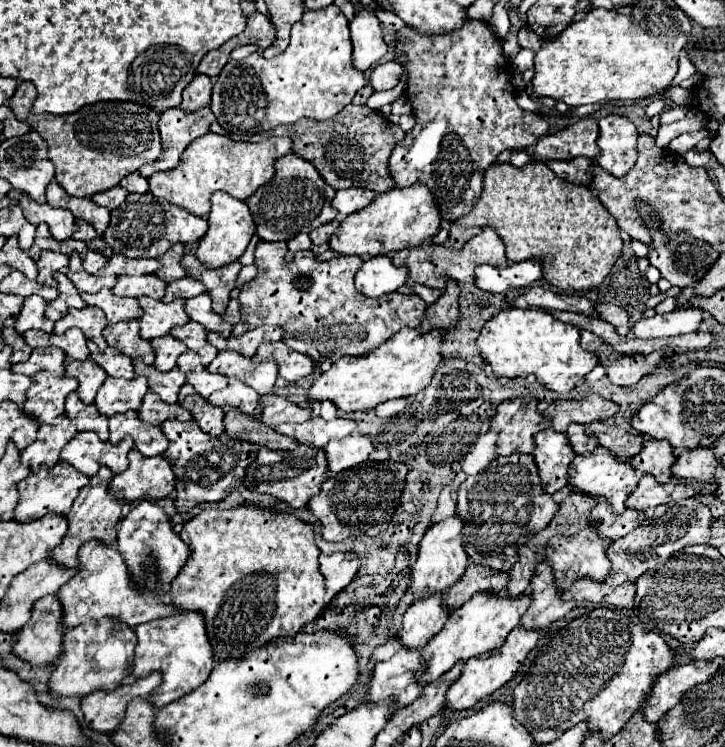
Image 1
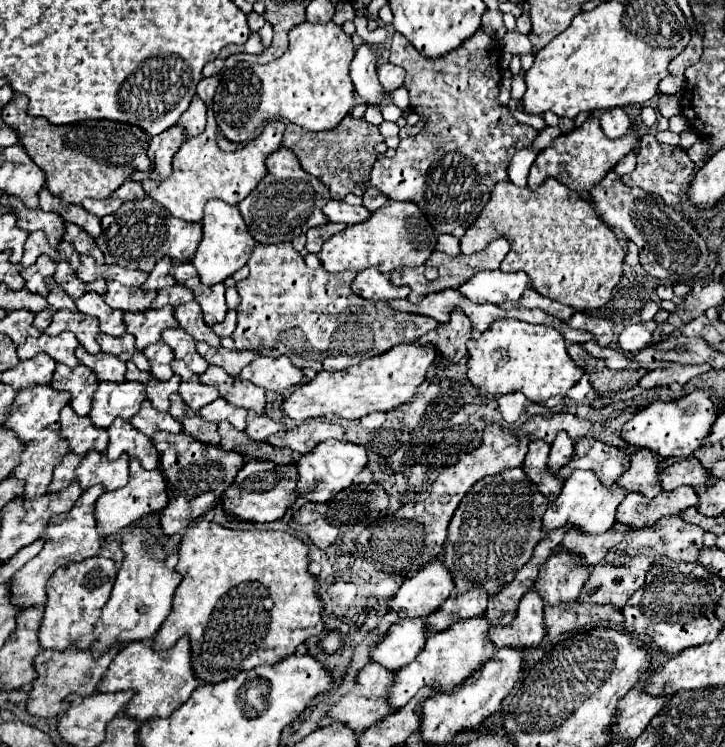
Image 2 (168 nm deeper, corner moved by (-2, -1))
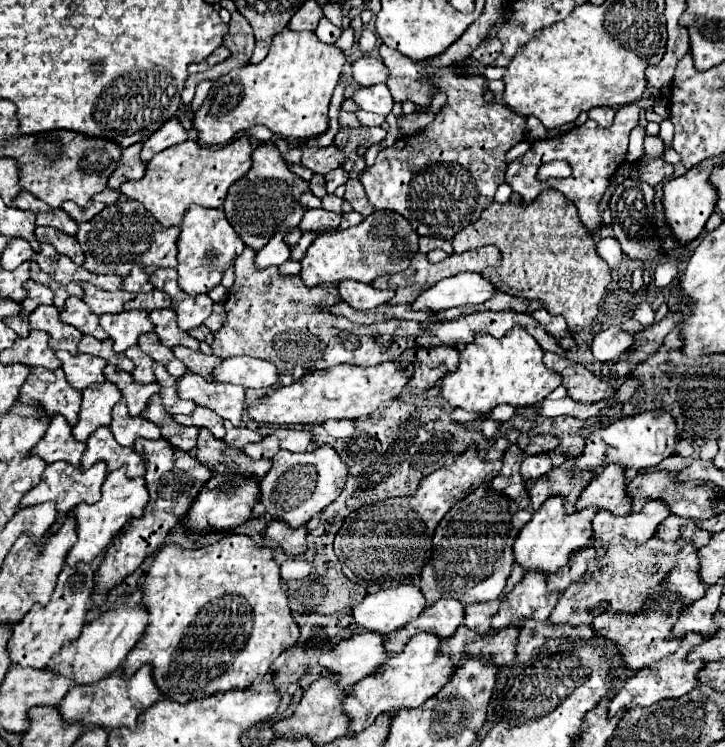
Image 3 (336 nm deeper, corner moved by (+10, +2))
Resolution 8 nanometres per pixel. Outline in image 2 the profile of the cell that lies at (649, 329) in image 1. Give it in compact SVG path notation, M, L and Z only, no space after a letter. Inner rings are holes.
M652 319L652 321L640 321L640 323L634 323L634 325L628 325L620 335L618 335L618 347L622 351L640 351L644 347L650 347L650 341L654 337L654 331L656 331L658 323Z

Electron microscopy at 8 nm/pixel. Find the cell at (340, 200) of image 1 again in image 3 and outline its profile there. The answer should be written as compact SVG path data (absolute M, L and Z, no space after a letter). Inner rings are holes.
M306 210L304 218L300 220L298 230L300 232L324 232L324 230L336 230L340 224L340 214L326 212L326 210Z

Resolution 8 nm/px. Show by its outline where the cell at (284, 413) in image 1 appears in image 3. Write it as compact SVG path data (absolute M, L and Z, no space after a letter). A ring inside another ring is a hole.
M228 420L224 422L224 428L226 428L224 442L226 442L228 446L232 446L232 448L242 448L242 446L248 444L248 442L260 442L260 440L262 440L258 432L250 430L250 428L244 428L244 426L234 428Z

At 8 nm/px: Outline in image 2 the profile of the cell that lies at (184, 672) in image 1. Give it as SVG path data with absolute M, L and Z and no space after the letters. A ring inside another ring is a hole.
M182 637L172 649L154 649L154 641L132 641L128 643L110 663L104 673L104 681L98 691L128 691L134 689L136 697L126 705L126 713L140 723L152 717L168 717L176 707L186 703L192 691L200 685L196 673L192 673L192 647L190 637Z

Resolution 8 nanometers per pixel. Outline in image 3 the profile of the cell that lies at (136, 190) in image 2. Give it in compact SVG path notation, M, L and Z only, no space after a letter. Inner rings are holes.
M106 188L104 192L94 194L94 196L92 196L92 200L96 200L96 202L104 202L104 204L116 204L116 202L120 202L120 200L122 200L120 196L122 196L122 194L120 194L118 190L110 190L110 188Z

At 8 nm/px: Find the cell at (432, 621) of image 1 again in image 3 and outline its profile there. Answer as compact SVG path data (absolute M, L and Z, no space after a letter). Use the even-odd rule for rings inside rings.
M374 632L352 634L340 640L332 650L318 658L318 664L336 676L336 686L342 690L370 676L390 656L384 650L384 638Z

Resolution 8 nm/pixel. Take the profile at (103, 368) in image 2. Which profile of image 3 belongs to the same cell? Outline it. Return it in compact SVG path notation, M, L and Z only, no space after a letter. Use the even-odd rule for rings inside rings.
M56 352L56 358L62 362L62 370L66 380L76 388L76 390L86 390L92 384L102 384L104 382L104 366L106 362L102 358L90 356L90 354L76 354L70 356L68 352Z

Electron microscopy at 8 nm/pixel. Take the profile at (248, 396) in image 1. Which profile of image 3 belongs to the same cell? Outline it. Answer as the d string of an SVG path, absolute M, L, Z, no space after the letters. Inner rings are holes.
M196 406L194 408L194 412L192 414L188 414L188 416L182 416L182 414L178 414L178 416L174 416L174 420L178 422L178 424L182 424L182 426L196 426L196 428L208 428L212 434L214 434L214 438L224 438L224 434L226 434L226 430L224 430L224 420L220 418L220 416L216 416L212 410L206 410L206 408L202 408L202 406Z

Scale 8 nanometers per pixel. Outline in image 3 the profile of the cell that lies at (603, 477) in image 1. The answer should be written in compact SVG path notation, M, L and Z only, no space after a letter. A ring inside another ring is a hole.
M548 498L538 512L534 512L532 520L520 530L512 552L516 564L524 568L524 572L540 572L540 574L556 574L564 568L570 556L582 548L590 546L592 536L592 518L596 516L594 508L586 508L582 512L566 514L564 512L564 498Z

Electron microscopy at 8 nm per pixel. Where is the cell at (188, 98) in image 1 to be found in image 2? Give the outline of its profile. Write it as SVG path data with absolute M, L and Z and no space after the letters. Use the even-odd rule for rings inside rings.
M196 95L192 99L192 105L184 113L184 117L180 117L178 123L186 129L188 139L194 137L194 135L200 135L204 131L204 127L206 127L206 103Z

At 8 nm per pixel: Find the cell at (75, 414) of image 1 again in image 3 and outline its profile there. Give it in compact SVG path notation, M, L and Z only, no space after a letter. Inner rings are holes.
M56 416L50 420L42 440L32 448L32 454L42 458L46 464L64 460L74 468L78 468L84 450L86 450L86 444L74 440L72 428L68 426L68 422L62 416Z

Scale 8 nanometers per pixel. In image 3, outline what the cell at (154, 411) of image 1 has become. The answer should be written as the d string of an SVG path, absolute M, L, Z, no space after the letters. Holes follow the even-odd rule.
M118 402L112 408L110 430L120 446L132 446L136 438L148 438L148 440L160 438L160 428L142 416L130 416L124 402Z

